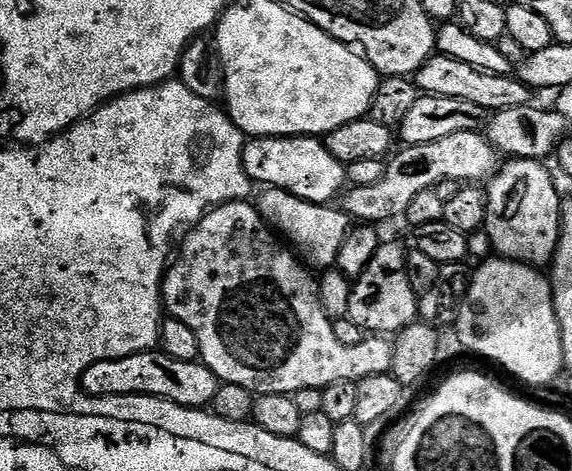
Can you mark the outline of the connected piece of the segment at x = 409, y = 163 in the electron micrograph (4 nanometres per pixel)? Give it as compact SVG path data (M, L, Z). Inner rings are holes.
M476 131L451 133L439 141L427 141L423 145L405 145L385 163L385 172L375 185L350 186L344 192L343 210L350 220L364 221L370 225L382 225L388 219L400 220L407 205L419 197L419 193L432 191L443 181L455 181L462 185L481 185L493 178L499 166L498 152L488 138Z

